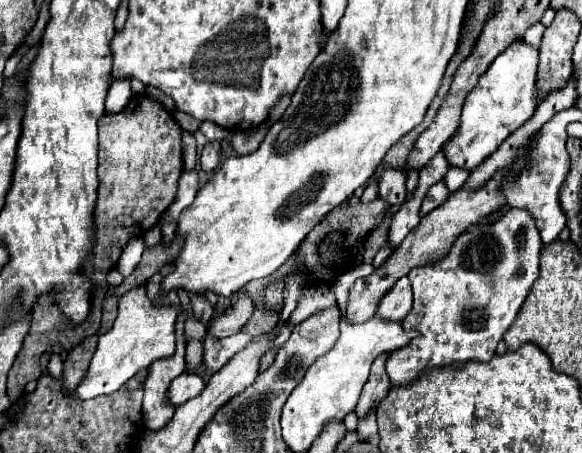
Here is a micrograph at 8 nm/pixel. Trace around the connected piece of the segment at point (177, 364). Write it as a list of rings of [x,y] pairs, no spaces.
[[[182,312],[175,325],[176,354],[170,358],[162,358],[148,368],[148,378],[144,382],[144,416],[146,426],[150,430],[160,430],[174,416],[174,406],[168,404],[168,388],[170,382],[186,370],[186,341],[184,337],[184,322],[186,312]]]

